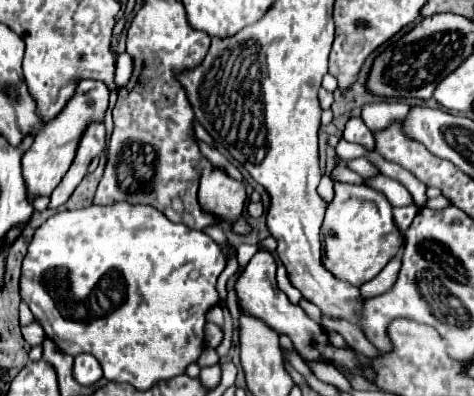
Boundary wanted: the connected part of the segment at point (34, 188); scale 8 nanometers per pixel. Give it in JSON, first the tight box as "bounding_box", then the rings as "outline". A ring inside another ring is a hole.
{"bounding_box":[23,81,109,199],"outline":[[[101,81],[77,83],[75,95],[69,99],[65,109],[53,121],[43,125],[43,129],[35,135],[33,149],[29,149],[29,153],[25,153],[23,157],[23,173],[25,173],[25,183],[29,189],[29,199],[37,195],[49,195],[59,185],[59,181],[63,179],[63,175],[67,173],[67,169],[71,167],[75,159],[75,151],[85,129],[91,123],[101,123],[107,107],[109,107],[109,91],[105,89],[105,83]]]}

